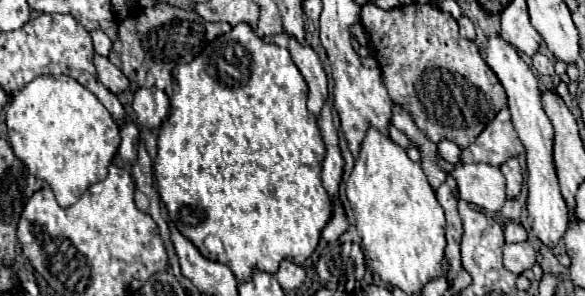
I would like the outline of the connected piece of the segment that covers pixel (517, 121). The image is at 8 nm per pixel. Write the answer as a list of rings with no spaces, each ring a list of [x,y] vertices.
[[[490,35],[486,41],[486,51],[484,51],[484,61],[488,67],[496,73],[500,79],[506,95],[508,95],[508,109],[512,113],[512,123],[514,129],[520,137],[520,141],[526,147],[526,157],[528,157],[528,223],[532,233],[548,247],[558,245],[562,235],[566,233],[568,227],[568,209],[566,203],[560,195],[558,189],[558,179],[556,171],[552,165],[552,125],[550,119],[546,117],[542,103],[540,103],[540,89],[538,89],[538,79],[534,77],[532,69],[522,61],[522,57],[516,53],[516,49],[504,41],[500,35]]]

